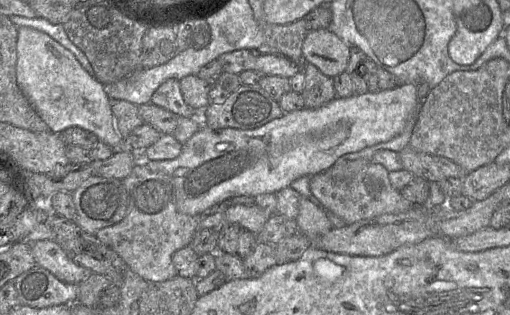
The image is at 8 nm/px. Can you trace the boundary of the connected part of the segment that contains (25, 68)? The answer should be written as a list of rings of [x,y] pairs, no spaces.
[[[18,27],[17,38],[17,84],[30,105],[54,133],[62,133],[69,127],[80,127],[94,133],[99,141],[114,150],[130,150],[119,131],[111,108],[111,99],[106,87],[89,74],[74,54],[44,32],[30,27]]]

